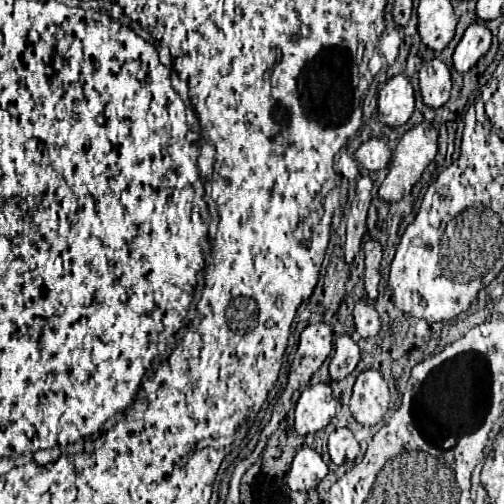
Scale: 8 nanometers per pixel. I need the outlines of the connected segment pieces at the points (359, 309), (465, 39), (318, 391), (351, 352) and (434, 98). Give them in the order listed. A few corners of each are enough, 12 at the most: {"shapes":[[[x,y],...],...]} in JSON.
{"shapes":[[[356,300],[356,332],[370,338],[380,332],[380,314],[366,300]],[[470,24],[454,50],[454,68],[470,70],[490,50],[486,24]],[[330,384],[308,386],[296,402],[296,432],[330,424],[336,396]],[[350,334],[334,342],[330,378],[342,380],[360,362]],[[440,58],[424,62],[418,78],[426,106],[448,102],[452,76]]]}

